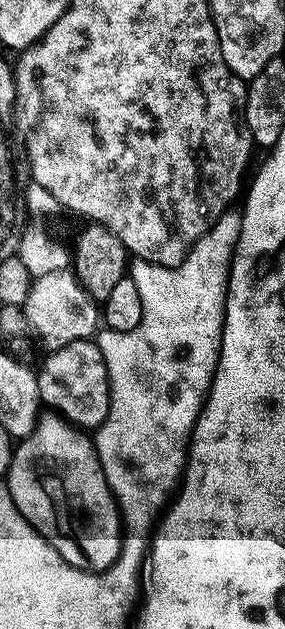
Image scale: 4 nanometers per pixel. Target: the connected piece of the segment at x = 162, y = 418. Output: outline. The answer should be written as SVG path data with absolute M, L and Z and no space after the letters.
M229 211L223 213L216 220L211 231L199 237L192 244L192 250L186 255L186 259L178 267L167 269L161 265L151 265L149 261L133 260L130 265L130 276L134 283L137 284L138 292L142 301L142 319L138 323L138 327L134 327L132 331L116 331L107 327L101 328L98 333L98 344L102 355L106 359L106 371L108 372L108 394L110 395L110 407L106 419L99 427L99 436L104 436L104 445L102 441L102 460L104 462L104 474L108 480L108 485L112 489L112 496L115 497L117 506L120 510L121 518L128 513L128 489L130 489L130 471L134 473L134 465L138 461L138 451L142 447L148 447L148 439L164 439L168 441L180 441L180 437L186 433L186 440L191 442L192 429L196 426L196 421L200 417L200 410L204 407L204 399L208 395L208 390L212 387L212 377L216 373L216 364L220 358L220 336L224 330L224 300L228 297L228 273L232 269L232 257L236 254L236 244L240 238L240 228L242 227L242 219L240 213Z

